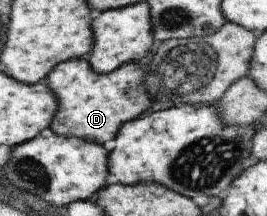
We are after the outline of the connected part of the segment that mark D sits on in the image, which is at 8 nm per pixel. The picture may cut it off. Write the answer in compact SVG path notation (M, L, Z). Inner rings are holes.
M83 57L58 63L50 69L45 80L47 87L50 87L51 91L54 91L57 96L57 110L48 128L58 136L76 137L108 146L122 124L135 119L142 113L146 113L152 106L152 98L149 97L143 85L145 79L145 70L143 68L144 64L124 63L108 73L95 73L91 69L88 59Z

